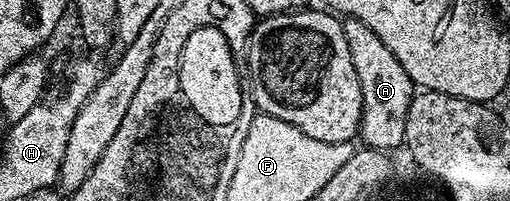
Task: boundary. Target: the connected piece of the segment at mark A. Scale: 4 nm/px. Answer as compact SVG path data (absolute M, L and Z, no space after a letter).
M346 18L341 24L347 37L347 49L351 49L351 65L355 65L355 77L359 77L361 90L361 130L359 139L366 148L392 152L392 147L401 147L407 129L407 109L415 94L415 84L399 65L399 57L363 25L363 21Z

